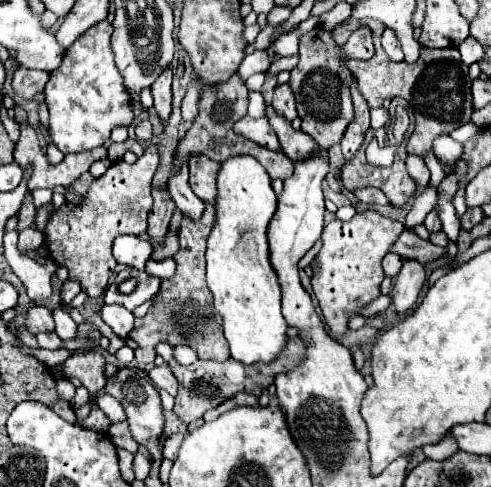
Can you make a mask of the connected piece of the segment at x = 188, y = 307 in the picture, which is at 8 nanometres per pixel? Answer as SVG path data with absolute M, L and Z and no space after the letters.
M204 203L204 215L194 221L184 215L182 225L178 229L180 251L174 255L178 269L170 279L164 279L160 285L158 295L154 297L148 313L142 319L134 321L134 329L130 331L130 339L136 341L136 361L138 363L154 363L156 359L156 345L168 343L188 345L198 353L198 359L212 359L212 361L226 361L228 359L228 341L224 339L224 329L220 323L220 315L212 311L212 293L206 287L206 239L210 235L214 223L214 205Z

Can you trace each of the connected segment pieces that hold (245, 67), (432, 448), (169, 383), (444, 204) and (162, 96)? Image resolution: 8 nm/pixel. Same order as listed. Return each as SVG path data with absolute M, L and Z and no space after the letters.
M255 50L243 59L237 72L245 82L253 74L266 72L269 66L267 51Z
M450 437L450 439L442 439L442 441L436 443L436 445L426 445L422 451L424 451L424 455L426 455L428 459L444 461L444 459L452 457L452 455L458 451L458 447L456 447L456 441Z
M168 365L154 367L154 369L148 373L148 377L150 377L150 381L152 381L158 389L168 391L172 397L178 393L178 381L176 381L176 377L172 375L172 371L170 371Z
M440 199L440 201L438 201L438 209L440 209L440 219L442 219L442 231L448 235L450 241L456 243L458 233L460 233L460 221L458 221L458 217L456 217L456 213L454 213L452 203Z
M164 69L162 75L156 79L152 85L152 95L154 95L154 109L162 121L162 125L168 125L170 113L172 113L172 71Z

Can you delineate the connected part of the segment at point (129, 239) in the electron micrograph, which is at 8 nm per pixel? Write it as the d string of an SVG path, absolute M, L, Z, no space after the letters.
M120 235L114 241L114 259L124 267L144 269L150 259L152 245L136 235Z

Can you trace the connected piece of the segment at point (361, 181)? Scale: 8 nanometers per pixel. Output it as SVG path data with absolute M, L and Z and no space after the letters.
M370 128L358 153L346 161L342 167L342 183L346 189L362 189L362 187L378 187L384 191L392 207L404 207L408 199L416 193L416 183L410 179L404 161L407 159L406 145L399 145L396 159L390 167L376 167L366 160L365 150L376 131Z

